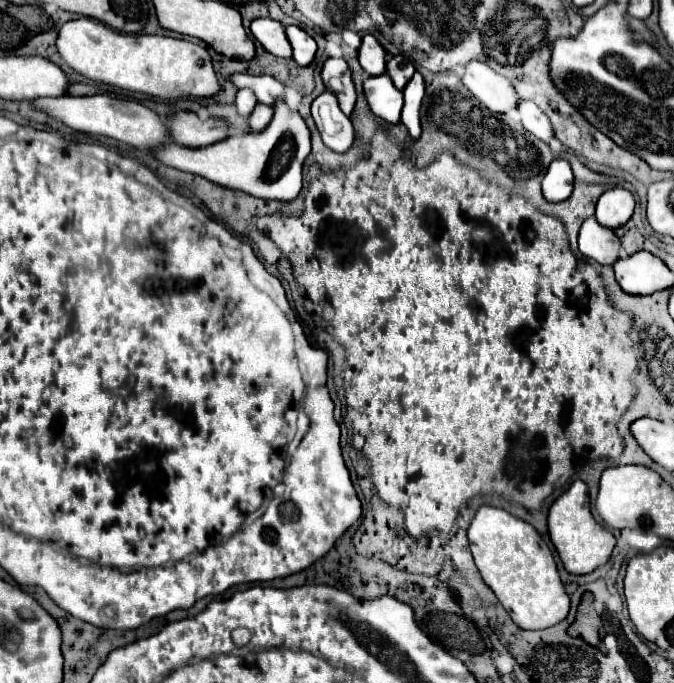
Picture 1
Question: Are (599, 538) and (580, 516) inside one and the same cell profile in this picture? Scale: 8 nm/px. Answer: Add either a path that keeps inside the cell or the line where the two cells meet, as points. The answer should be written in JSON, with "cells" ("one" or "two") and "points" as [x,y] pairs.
{"cells":"one","points":[[587,529]]}

